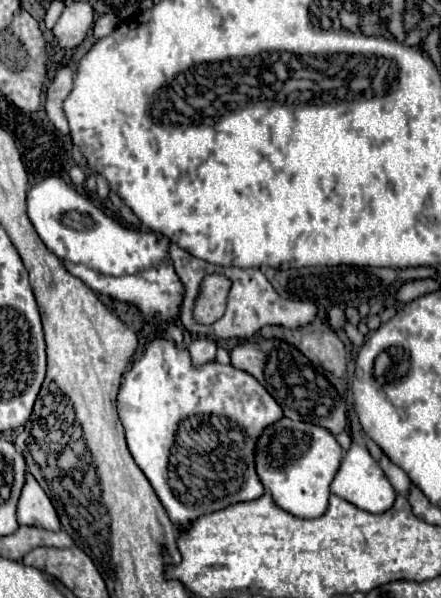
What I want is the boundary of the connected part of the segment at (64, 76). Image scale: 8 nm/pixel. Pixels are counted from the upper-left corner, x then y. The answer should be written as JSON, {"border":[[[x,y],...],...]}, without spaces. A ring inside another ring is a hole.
{"border":[[[61,67],[61,69],[57,71],[57,75],[53,77],[53,81],[49,83],[49,87],[47,87],[47,97],[45,97],[45,113],[47,113],[49,121],[51,121],[59,131],[63,131],[65,135],[69,133],[69,127],[67,127],[67,119],[65,119],[65,115],[63,115],[61,103],[63,103],[63,99],[69,95],[71,83],[73,83],[73,71],[71,71],[69,67]]]}

